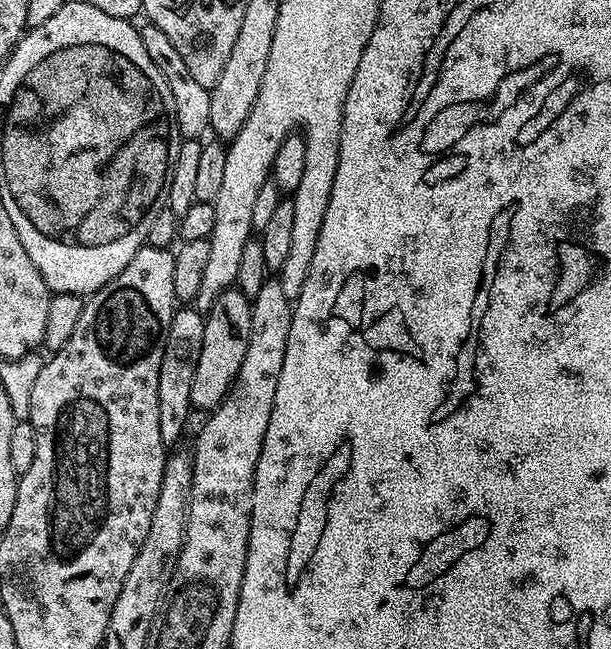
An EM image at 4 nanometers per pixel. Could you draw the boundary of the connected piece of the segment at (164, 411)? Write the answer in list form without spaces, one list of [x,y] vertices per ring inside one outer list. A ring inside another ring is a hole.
[[[180,306],[173,311],[172,321],[162,350],[162,366],[158,370],[158,430],[166,446],[176,446],[184,427],[188,424],[188,412],[193,411],[190,402],[190,385],[194,383],[194,370],[198,367],[198,354],[202,351],[202,334],[205,313],[195,306]]]

